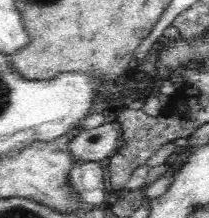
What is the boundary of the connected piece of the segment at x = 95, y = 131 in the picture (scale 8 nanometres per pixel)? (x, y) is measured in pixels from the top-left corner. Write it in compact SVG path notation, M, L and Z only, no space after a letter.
M105 121L97 128L79 130L68 148L75 160L99 162L117 152L120 136L115 124Z

